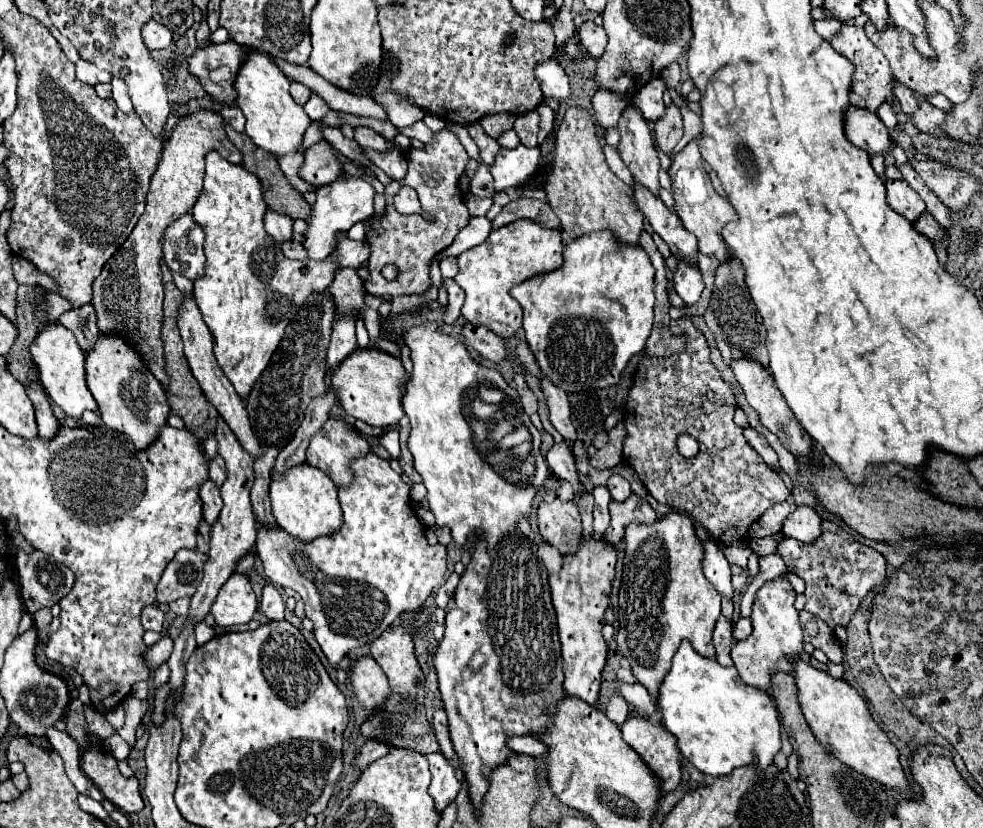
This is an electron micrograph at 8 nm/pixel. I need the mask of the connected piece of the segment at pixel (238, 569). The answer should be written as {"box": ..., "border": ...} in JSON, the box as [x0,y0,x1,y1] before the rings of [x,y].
{"box":[234,549,258,579],"border":[[[252,549],[252,551],[248,551],[248,553],[246,553],[244,557],[240,557],[240,561],[236,563],[234,573],[244,575],[246,579],[250,579],[250,577],[252,577],[252,573],[256,573],[256,559],[258,559],[256,551],[254,551],[254,549]]]}

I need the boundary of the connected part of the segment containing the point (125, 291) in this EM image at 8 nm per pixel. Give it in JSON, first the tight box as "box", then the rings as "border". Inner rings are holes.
{"box":[92,109,242,391],"border":[[[198,109],[188,117],[182,117],[174,127],[172,135],[164,143],[162,159],[158,169],[152,177],[146,211],[138,219],[132,235],[120,245],[120,251],[112,255],[112,259],[104,265],[104,271],[92,285],[94,297],[92,305],[98,315],[98,329],[100,335],[120,335],[128,339],[134,351],[142,357],[148,371],[160,381],[164,391],[168,391],[170,377],[166,375],[166,361],[162,349],[162,301],[164,301],[164,287],[162,287],[162,243],[164,231],[174,223],[178,217],[190,213],[196,199],[202,193],[202,175],[204,175],[204,155],[208,151],[218,151],[230,163],[242,163],[242,153],[236,145],[228,139],[224,131],[224,117],[210,109]]]}

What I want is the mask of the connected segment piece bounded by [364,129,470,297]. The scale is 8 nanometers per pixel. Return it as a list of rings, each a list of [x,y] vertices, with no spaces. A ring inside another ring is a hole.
[[[444,129],[436,133],[434,141],[428,143],[424,149],[410,149],[406,153],[408,159],[408,175],[404,181],[392,181],[386,187],[386,215],[382,219],[370,219],[366,221],[366,239],[372,247],[372,255],[368,259],[368,271],[370,279],[364,287],[368,287],[370,295],[378,297],[396,297],[402,293],[424,293],[430,287],[430,259],[446,249],[454,237],[468,225],[470,213],[466,209],[464,193],[459,188],[460,175],[466,169],[466,163],[470,161],[470,155],[466,153],[464,145],[460,143],[458,135],[450,129]],[[402,185],[410,185],[418,191],[422,211],[434,215],[434,219],[426,221],[422,215],[400,215],[394,209],[394,195],[400,191]],[[384,265],[396,265],[398,277],[394,281],[386,281],[380,271]]]

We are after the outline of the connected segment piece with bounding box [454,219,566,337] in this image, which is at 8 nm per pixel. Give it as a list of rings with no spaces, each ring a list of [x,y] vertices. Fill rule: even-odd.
[[[520,219],[518,223],[492,231],[482,245],[458,255],[460,273],[454,277],[466,293],[466,303],[462,307],[464,319],[472,325],[488,327],[500,337],[512,337],[522,329],[522,307],[510,297],[510,289],[540,273],[556,271],[564,263],[566,243],[560,229],[542,227],[532,219]],[[518,223],[522,223],[522,227]]]

